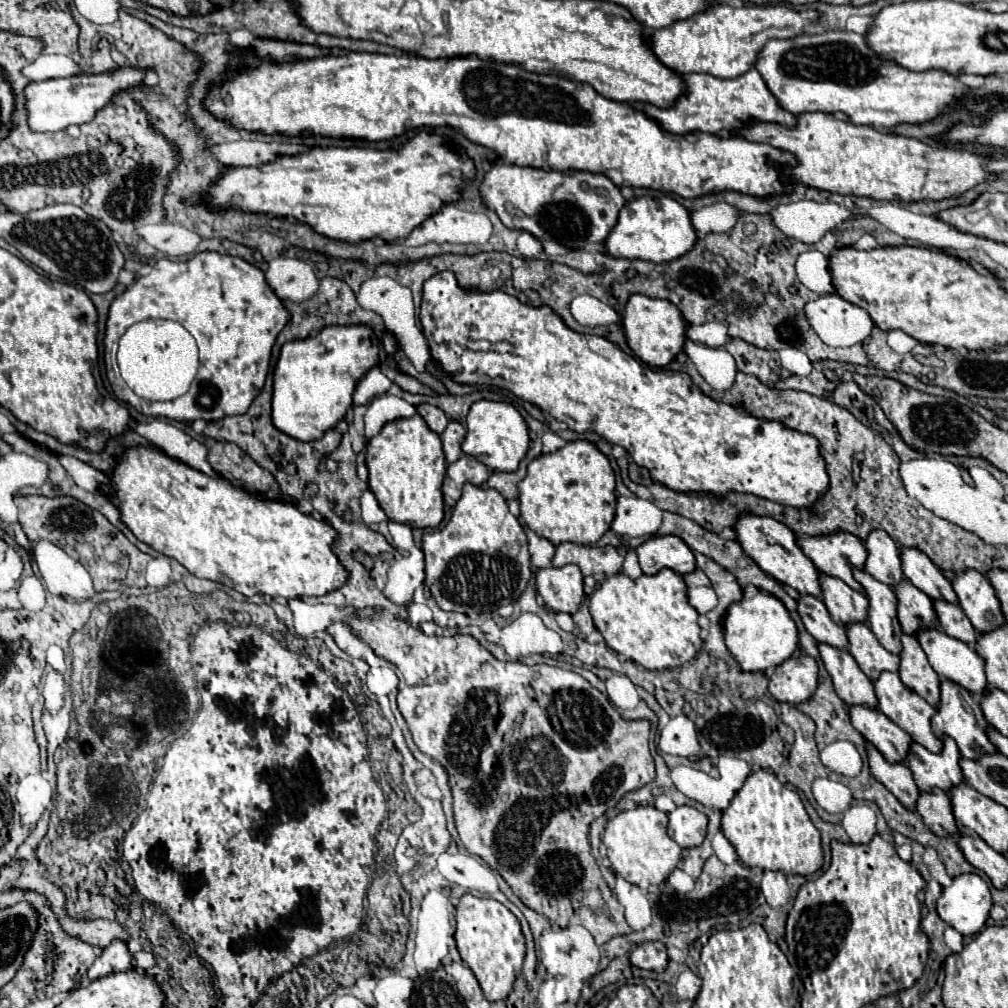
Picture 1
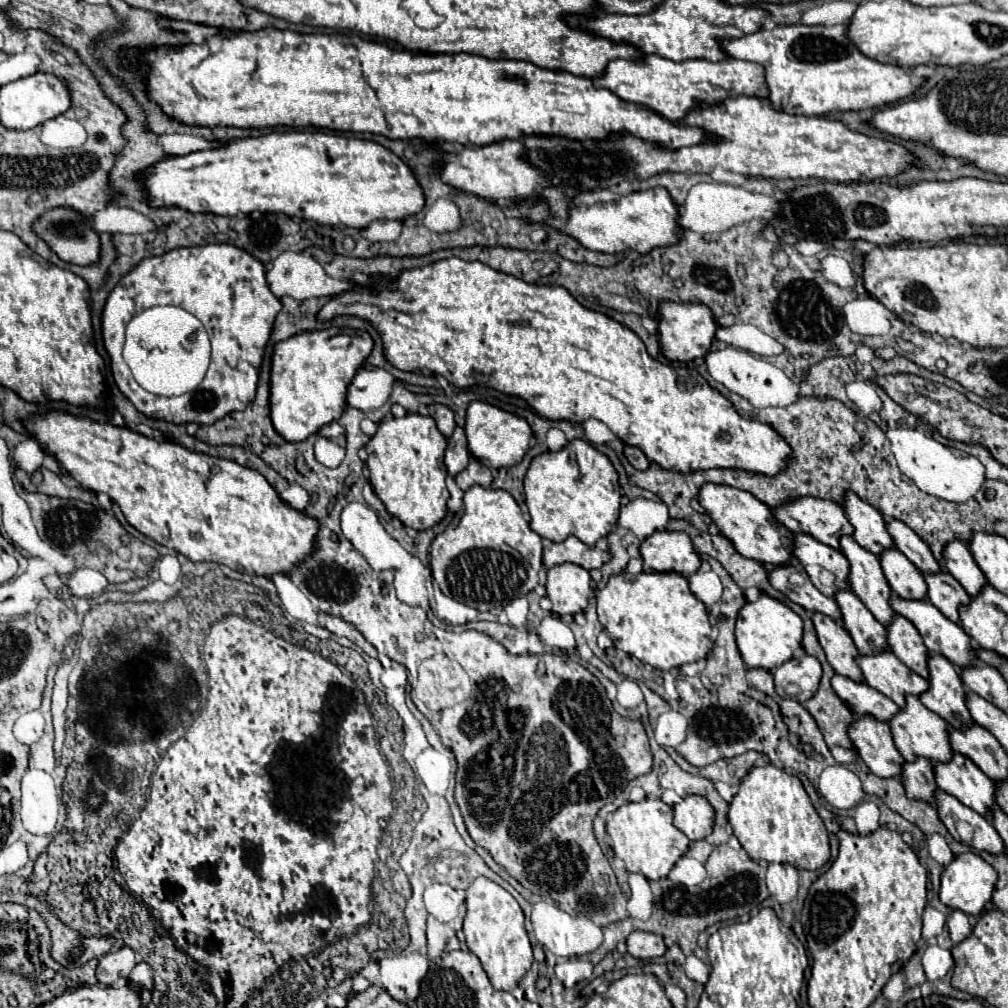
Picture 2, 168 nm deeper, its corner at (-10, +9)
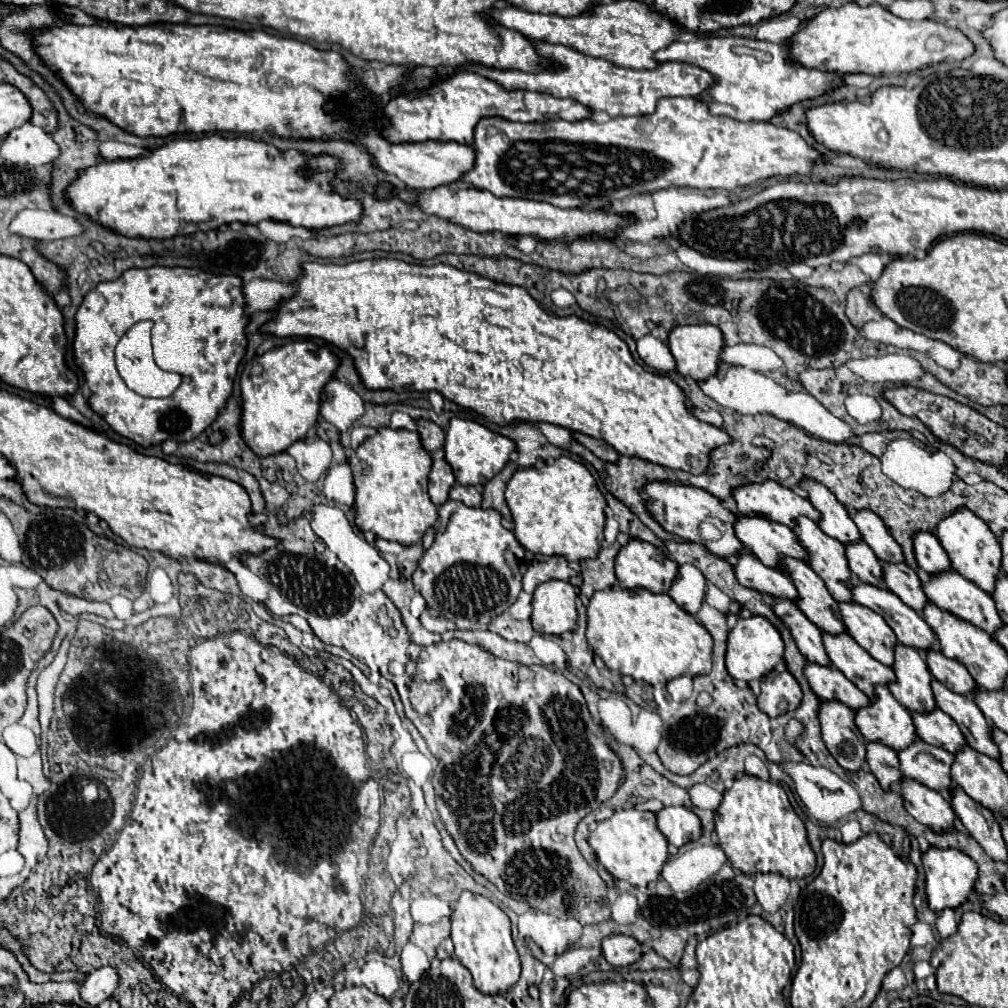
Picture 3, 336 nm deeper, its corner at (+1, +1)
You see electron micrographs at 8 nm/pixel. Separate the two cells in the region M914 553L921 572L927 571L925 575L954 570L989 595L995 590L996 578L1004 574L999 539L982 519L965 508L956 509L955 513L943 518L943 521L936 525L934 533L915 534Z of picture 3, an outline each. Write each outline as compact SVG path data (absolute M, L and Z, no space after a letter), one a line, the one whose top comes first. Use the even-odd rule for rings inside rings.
M965 508L956 509L955 513L943 518L943 521L936 525L934 535L939 539L943 549L947 551L951 564L953 564L953 570L974 582L985 593L992 595L996 587L996 578L999 578L1000 574L1004 574L1003 555L999 539L995 537L986 523Z
M934 533L915 534L914 553L921 572L927 571L925 575L953 570L953 564L951 564L947 551L943 549Z

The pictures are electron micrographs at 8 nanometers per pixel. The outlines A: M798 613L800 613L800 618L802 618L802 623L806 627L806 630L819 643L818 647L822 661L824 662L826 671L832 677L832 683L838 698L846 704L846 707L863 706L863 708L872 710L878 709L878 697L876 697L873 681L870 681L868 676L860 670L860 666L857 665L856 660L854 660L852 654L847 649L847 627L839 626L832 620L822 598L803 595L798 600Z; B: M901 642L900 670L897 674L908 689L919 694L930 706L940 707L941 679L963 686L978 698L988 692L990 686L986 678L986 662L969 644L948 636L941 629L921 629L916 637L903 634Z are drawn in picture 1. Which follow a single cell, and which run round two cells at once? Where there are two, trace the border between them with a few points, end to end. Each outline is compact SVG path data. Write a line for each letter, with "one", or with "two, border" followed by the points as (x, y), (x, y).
A: two, border (819, 643), (828, 643), (839, 649), (846, 649)
B: two, border (916, 637), (929, 665), (941, 678)

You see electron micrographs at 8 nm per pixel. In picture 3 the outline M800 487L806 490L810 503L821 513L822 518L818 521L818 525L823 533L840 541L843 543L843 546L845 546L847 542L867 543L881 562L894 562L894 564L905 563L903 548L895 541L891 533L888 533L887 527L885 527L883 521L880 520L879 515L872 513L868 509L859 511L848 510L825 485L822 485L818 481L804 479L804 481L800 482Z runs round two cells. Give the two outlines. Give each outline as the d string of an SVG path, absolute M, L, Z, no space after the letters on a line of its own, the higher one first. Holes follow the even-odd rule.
M804 479L800 482L800 487L806 490L810 503L821 513L822 518L818 525L823 533L840 541L843 546L847 542L863 542L859 528L852 521L851 511L845 508L825 485Z
M868 509L851 511L850 514L863 536L863 542L873 549L881 562L905 563L903 548L891 533L888 533L879 515Z

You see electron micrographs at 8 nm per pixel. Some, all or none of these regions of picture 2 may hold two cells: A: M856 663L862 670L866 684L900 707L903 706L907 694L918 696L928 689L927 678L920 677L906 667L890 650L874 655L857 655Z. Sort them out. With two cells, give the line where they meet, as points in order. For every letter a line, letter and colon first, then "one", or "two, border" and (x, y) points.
A: one

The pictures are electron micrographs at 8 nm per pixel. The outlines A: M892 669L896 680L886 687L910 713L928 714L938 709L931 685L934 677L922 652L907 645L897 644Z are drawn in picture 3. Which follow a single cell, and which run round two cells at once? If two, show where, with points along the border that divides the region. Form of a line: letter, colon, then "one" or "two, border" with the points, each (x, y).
A: one

